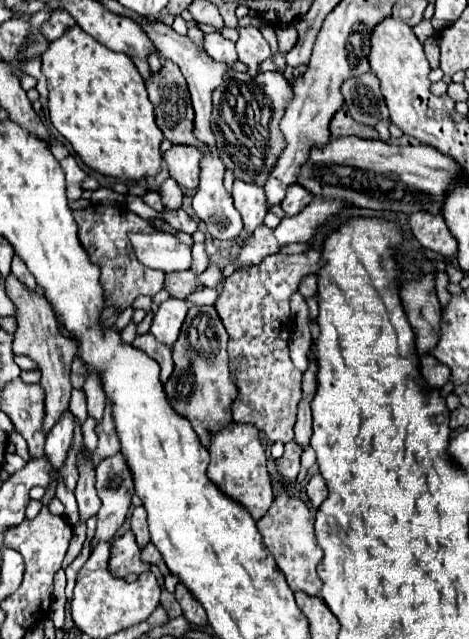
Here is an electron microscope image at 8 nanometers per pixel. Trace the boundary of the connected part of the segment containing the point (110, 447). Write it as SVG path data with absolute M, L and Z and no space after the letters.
M106 408L104 420L96 428L96 434L98 434L98 448L94 452L88 452L94 464L98 464L102 458L108 458L108 456L118 454L118 450L120 450L120 442L118 442L116 430L114 430L114 422L112 422L112 416L110 416L110 408Z

